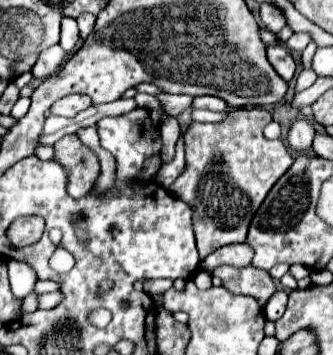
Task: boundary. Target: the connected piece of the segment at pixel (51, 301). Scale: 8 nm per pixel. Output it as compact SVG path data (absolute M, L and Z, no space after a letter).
M55 291L55 293L45 293L45 295L37 297L37 303L39 303L39 309L49 309L49 307L55 307L61 299L63 299L63 295L59 291Z

